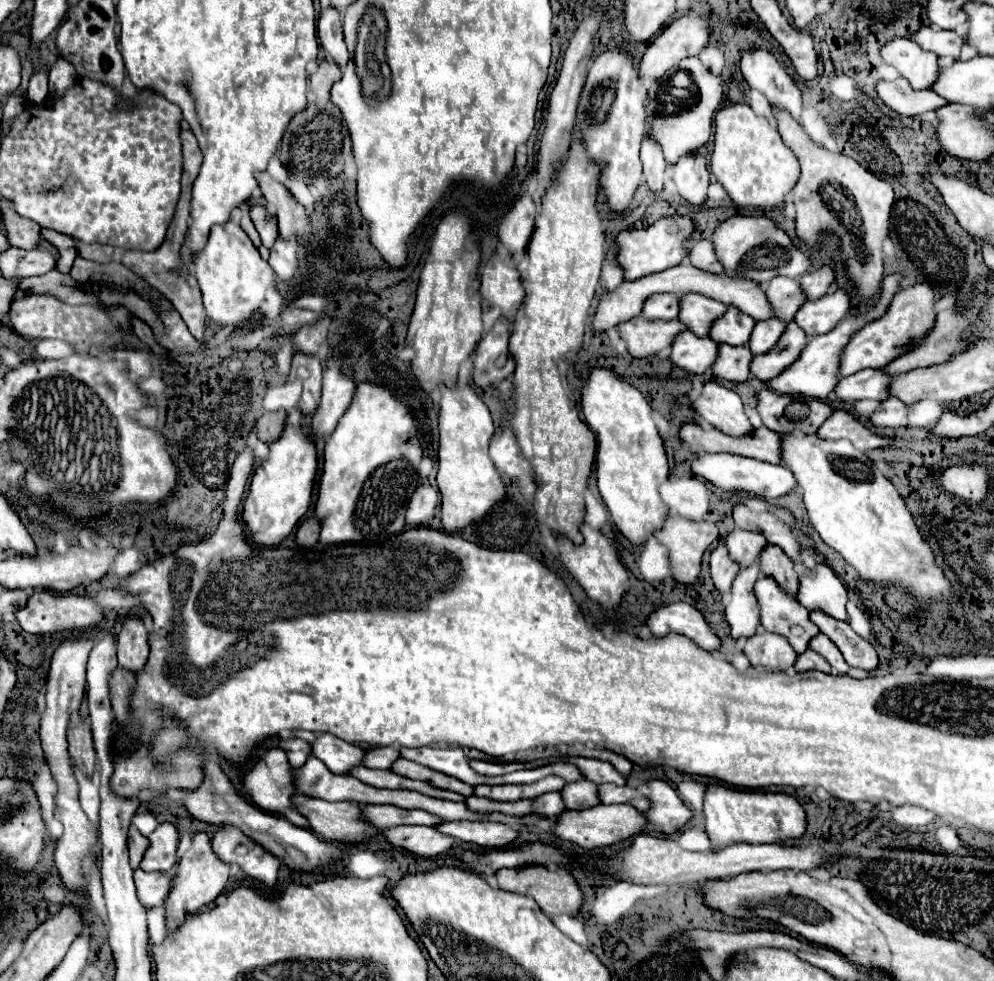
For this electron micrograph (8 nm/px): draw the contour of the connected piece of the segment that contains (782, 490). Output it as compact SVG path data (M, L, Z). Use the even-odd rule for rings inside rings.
M718 453L718 455L698 457L692 463L692 471L724 491L746 491L746 493L754 493L760 499L768 499L768 501L788 495L790 491L796 489L796 477L790 469L786 469L782 465L772 465L772 463L766 463L760 459L748 459L748 457L734 455L734 453Z

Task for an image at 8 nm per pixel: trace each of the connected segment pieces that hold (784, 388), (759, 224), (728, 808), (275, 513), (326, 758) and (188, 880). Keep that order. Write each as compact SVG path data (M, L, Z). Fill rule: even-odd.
M888 275L882 283L882 297L872 311L862 313L858 317L846 317L830 333L816 335L816 337L808 339L804 351L800 353L800 357L790 367L786 367L780 375L764 381L768 385L768 389L772 389L780 395L806 395L806 397L814 397L814 399L826 399L832 393L832 387L836 387L836 383L838 383L836 361L840 359L840 347L844 347L844 343L848 343L848 335L852 335L852 331L856 331L856 327L862 327L864 323L868 323L868 319L876 319L876 315L880 315L880 311L884 311L884 307L888 307L894 291L900 285L902 285L902 275Z
M736 215L722 221L712 233L712 245L716 251L716 259L722 263L728 277L750 279L760 283L760 287L766 287L766 283L770 283L772 277L778 275L798 279L810 267L808 255L794 247L790 237L766 217Z
M714 783L704 795L704 815L712 851L736 843L780 843L800 839L806 833L806 813L802 805L786 793L760 793Z
M286 425L282 437L270 445L270 459L254 471L242 519L256 545L280 545L304 517L312 501L316 477L316 447L302 429Z
M318 733L312 743L312 755L322 759L332 773L348 773L348 767L360 765L364 749L342 741L332 733Z
M196 833L194 839L192 839L190 849L184 853L184 857L182 857L180 863L178 863L178 873L176 873L176 877L174 877L174 881L172 881L170 893L168 893L166 903L164 903L168 929L170 929L170 931L178 929L178 927L184 923L186 917L194 915L194 913L200 911L204 905L212 903L212 901L222 893L222 889L226 887L228 871L230 871L230 867L228 867L226 863L220 863L220 859L216 859L208 835L206 835L206 833Z

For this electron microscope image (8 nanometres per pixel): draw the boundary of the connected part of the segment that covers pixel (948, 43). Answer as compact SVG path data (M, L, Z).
M932 25L920 27L918 31L912 31L910 41L920 45L924 51L932 51L938 57L952 58L958 61L964 39L956 31L944 31L944 29L934 29Z

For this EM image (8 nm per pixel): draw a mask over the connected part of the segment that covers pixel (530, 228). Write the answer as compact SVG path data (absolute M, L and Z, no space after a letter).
M524 193L500 223L498 237L516 261L520 261L526 253L528 241L534 233L534 221L536 221L536 205L532 203L532 197Z

